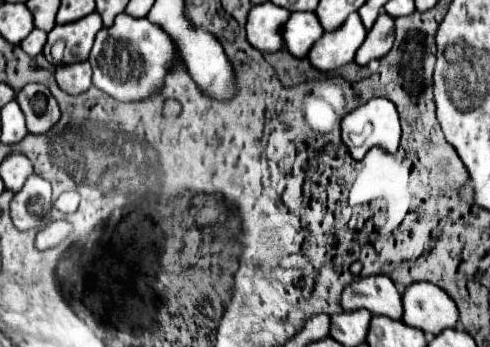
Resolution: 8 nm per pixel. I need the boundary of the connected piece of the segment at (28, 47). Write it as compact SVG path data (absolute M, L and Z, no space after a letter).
M33 29L33 31L31 31L31 33L21 41L19 47L21 47L27 55L35 57L35 55L39 55L39 53L43 51L45 41L47 41L47 33L41 31L41 29Z

